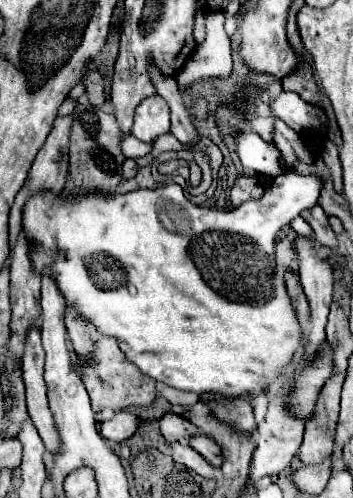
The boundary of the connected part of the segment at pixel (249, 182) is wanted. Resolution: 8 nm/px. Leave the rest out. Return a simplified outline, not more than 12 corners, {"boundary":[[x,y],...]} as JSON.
{"boundary":[[240,175],[230,193],[232,207],[260,199],[258,179]]}

